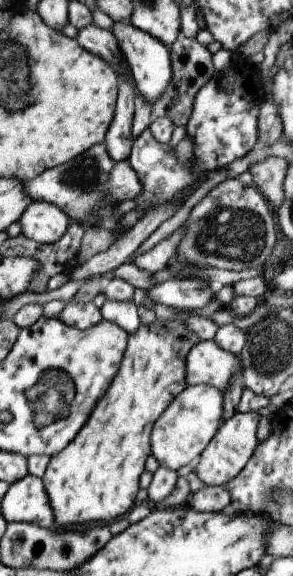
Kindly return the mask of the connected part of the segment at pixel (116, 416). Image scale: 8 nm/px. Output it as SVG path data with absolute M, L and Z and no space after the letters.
M176 318L143 324L128 334L126 346L114 378L104 394L96 401L87 421L75 437L61 451L50 456L41 477L54 515L54 529L67 529L76 523L107 523L126 515L134 506L138 489L138 477L143 473L144 463L150 454L150 431L159 414L186 386L185 358L189 350L200 341L198 335Z

